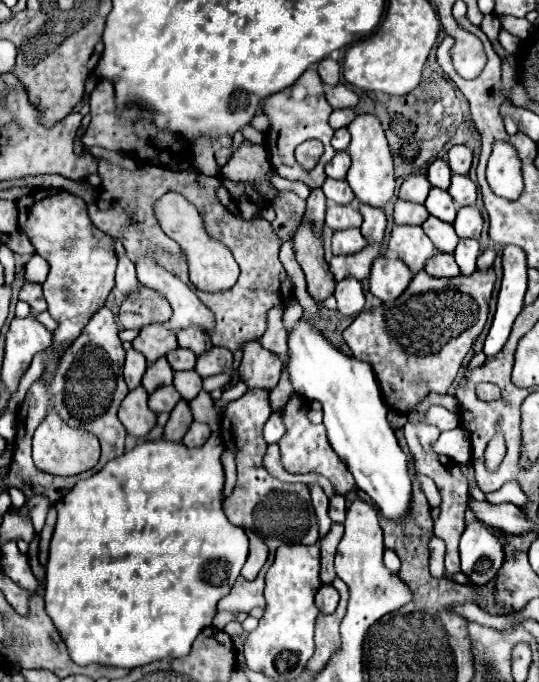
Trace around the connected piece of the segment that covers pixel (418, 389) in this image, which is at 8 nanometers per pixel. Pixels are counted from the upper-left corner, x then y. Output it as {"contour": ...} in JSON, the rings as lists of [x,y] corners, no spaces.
{"contour":[[[492,269],[450,279],[436,279],[420,271],[392,307],[382,303],[376,309],[362,311],[344,329],[342,335],[352,355],[372,365],[390,409],[408,413],[426,395],[448,393],[466,353],[486,325],[494,281]]]}

